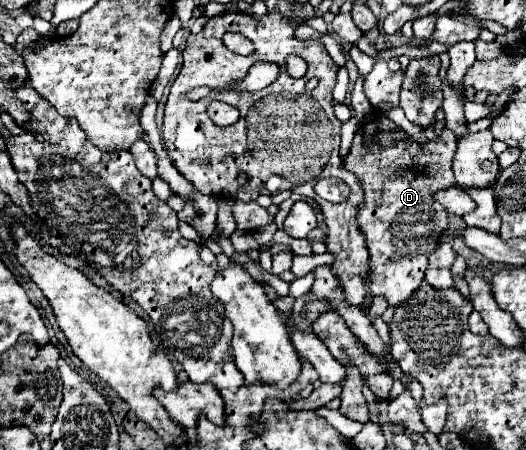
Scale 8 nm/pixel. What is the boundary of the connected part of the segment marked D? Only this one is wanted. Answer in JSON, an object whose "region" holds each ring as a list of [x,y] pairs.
{"region":[[[365,36],[357,42],[357,48],[375,60],[373,72],[365,76],[363,92],[379,116],[363,122],[355,132],[351,152],[345,158],[345,168],[357,176],[365,194],[357,208],[357,224],[365,234],[365,244],[369,250],[369,294],[383,294],[395,308],[401,304],[401,300],[409,300],[409,296],[423,282],[427,258],[437,248],[439,238],[449,224],[447,212],[433,200],[433,192],[455,184],[451,160],[457,146],[457,136],[445,128],[439,138],[417,144],[391,120],[387,120],[385,112],[399,106],[397,96],[403,72],[389,72],[387,62],[377,60],[377,48],[373,48]]]}

